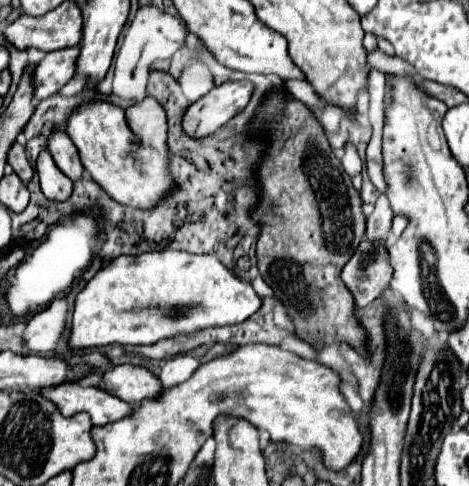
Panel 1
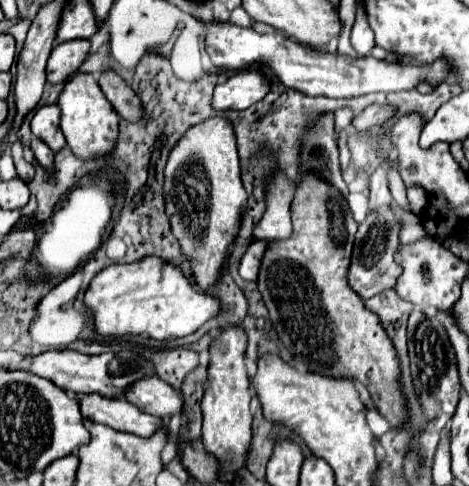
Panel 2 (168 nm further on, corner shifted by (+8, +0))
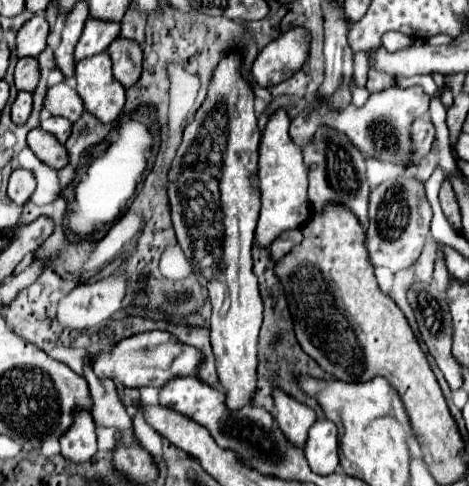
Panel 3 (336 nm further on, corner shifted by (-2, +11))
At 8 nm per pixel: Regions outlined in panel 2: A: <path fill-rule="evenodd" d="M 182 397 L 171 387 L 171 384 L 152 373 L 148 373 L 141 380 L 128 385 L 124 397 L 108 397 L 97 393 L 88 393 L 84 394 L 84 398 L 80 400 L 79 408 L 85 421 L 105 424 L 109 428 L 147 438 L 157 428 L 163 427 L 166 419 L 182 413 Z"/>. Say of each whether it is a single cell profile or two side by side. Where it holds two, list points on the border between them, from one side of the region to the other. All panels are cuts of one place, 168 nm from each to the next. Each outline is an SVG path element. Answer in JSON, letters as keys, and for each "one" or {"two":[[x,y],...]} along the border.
{"A":{"two":[[122,397],[133,403],[141,411],[164,420]]}}

